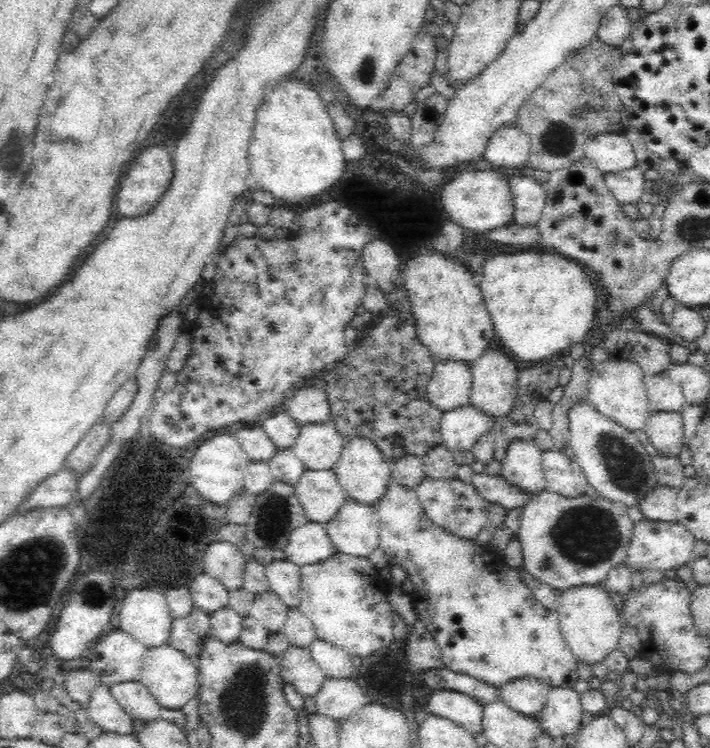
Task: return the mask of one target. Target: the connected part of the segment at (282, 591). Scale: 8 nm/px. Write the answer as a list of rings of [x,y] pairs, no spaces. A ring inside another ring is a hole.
[[[288,561],[272,562],[265,568],[270,590],[289,608],[298,609],[300,596],[300,571]]]

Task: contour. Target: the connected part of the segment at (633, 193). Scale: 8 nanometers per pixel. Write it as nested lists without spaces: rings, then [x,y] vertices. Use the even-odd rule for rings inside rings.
[[[637,167],[617,173],[602,173],[602,181],[620,203],[636,203],[644,191],[643,170]]]

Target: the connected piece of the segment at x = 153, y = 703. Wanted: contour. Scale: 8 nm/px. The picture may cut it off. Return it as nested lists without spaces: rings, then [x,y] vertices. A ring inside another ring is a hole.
[[[141,680],[119,682],[110,687],[112,696],[132,719],[140,718],[147,722],[160,717],[159,712],[163,706]]]

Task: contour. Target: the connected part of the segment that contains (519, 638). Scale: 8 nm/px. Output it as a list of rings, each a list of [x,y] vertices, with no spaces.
[[[393,482],[388,487],[386,494],[373,506],[377,517],[379,518],[380,527],[380,546],[379,548],[385,551],[386,556],[393,563],[400,565],[408,574],[413,584],[412,600],[414,603],[417,616],[423,618],[428,625],[428,629],[433,632],[433,637],[438,641],[443,654],[443,664],[449,666],[452,670],[460,671],[468,674],[486,685],[492,687],[498,692],[507,682],[515,681],[526,677],[536,677],[542,683],[549,686],[550,689],[573,689],[578,682],[578,663],[572,657],[570,649],[566,646],[562,635],[558,629],[557,612],[544,606],[539,600],[536,600],[534,593],[528,587],[528,583],[524,582],[522,571],[516,566],[510,566],[505,561],[504,550],[496,549],[490,543],[481,544],[478,540],[456,536],[448,532],[443,526],[436,524],[430,517],[427,516],[425,508],[421,505],[417,495],[417,489],[406,489],[398,486]]]

